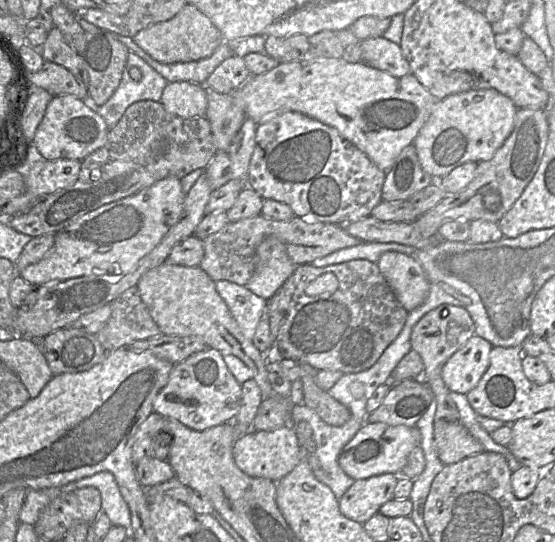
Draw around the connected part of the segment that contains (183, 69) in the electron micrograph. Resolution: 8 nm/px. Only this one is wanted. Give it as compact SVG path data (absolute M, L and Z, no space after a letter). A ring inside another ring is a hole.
M113 32L111 33L111 36L126 45L130 52L141 57L157 71L167 83L189 81L196 84L204 84L215 68L221 64L221 62L233 55L233 51L228 46L228 43L223 42L208 58L192 62L163 64L149 56L130 37Z

